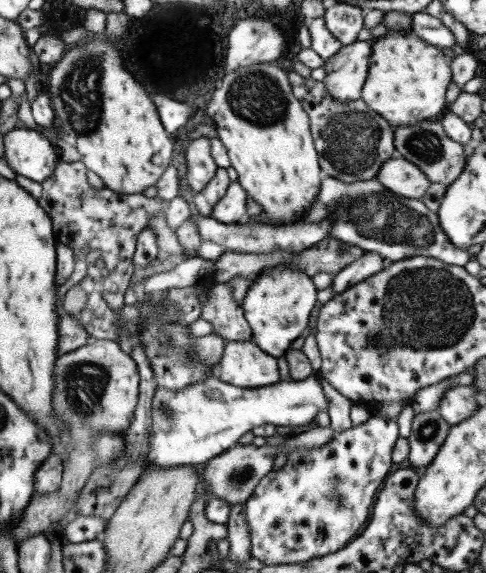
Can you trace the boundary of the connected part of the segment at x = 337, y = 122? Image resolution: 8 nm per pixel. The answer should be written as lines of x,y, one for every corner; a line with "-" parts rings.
293,70
287,72
287,81
291,86
291,94
307,114
319,168
323,174
345,183
375,179
381,163
395,155
393,129
387,120
369,109
363,100
339,103
325,91
322,81
301,77

